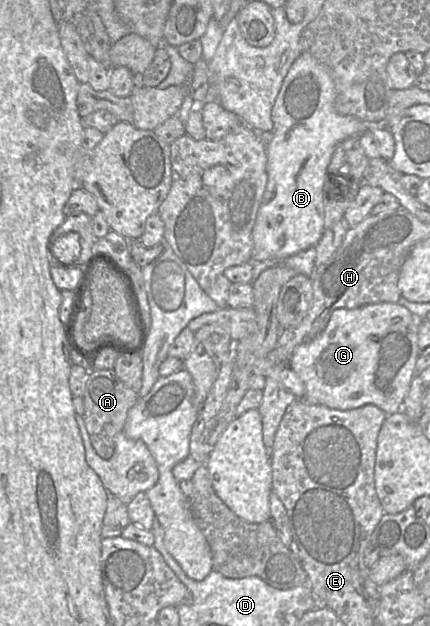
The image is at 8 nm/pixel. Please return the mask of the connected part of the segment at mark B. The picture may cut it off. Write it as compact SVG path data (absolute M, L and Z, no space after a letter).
M301 52L285 76L271 112L272 139L266 146L267 185L252 230L251 262L284 261L319 242L325 230L323 186L332 154L340 142L371 131L379 141L380 157L387 162L393 158L395 141L391 131L381 123L341 115L335 108L335 99L336 89L330 70L309 52Z

